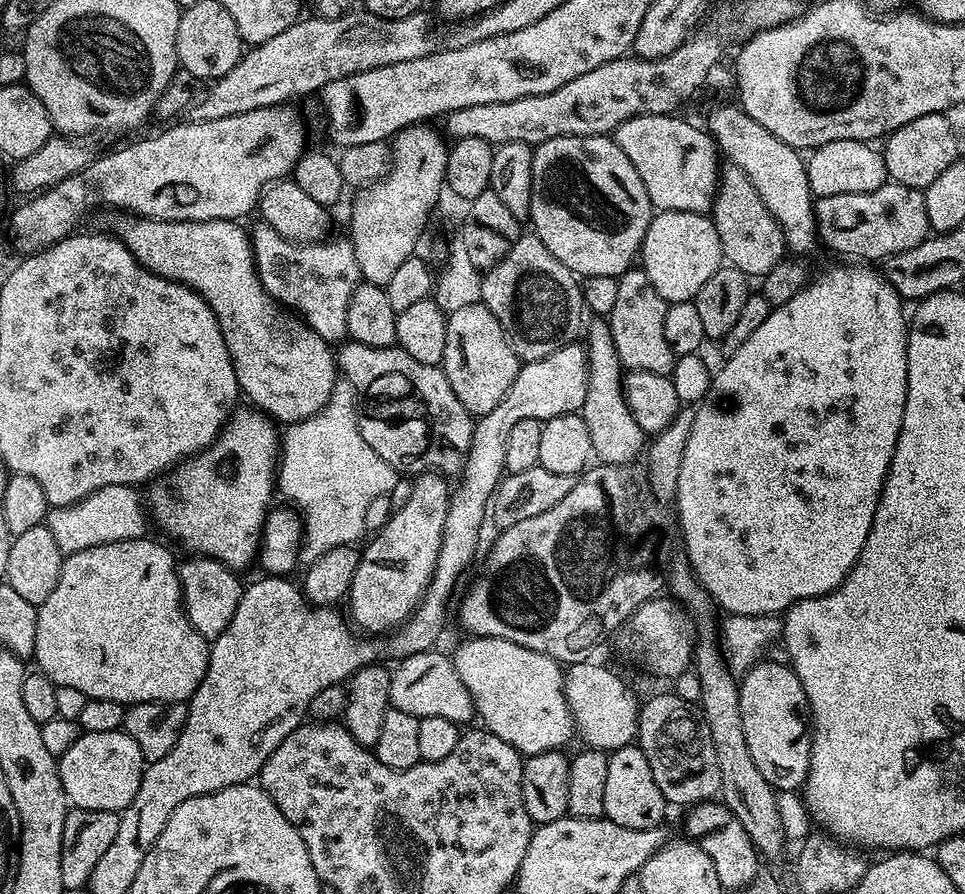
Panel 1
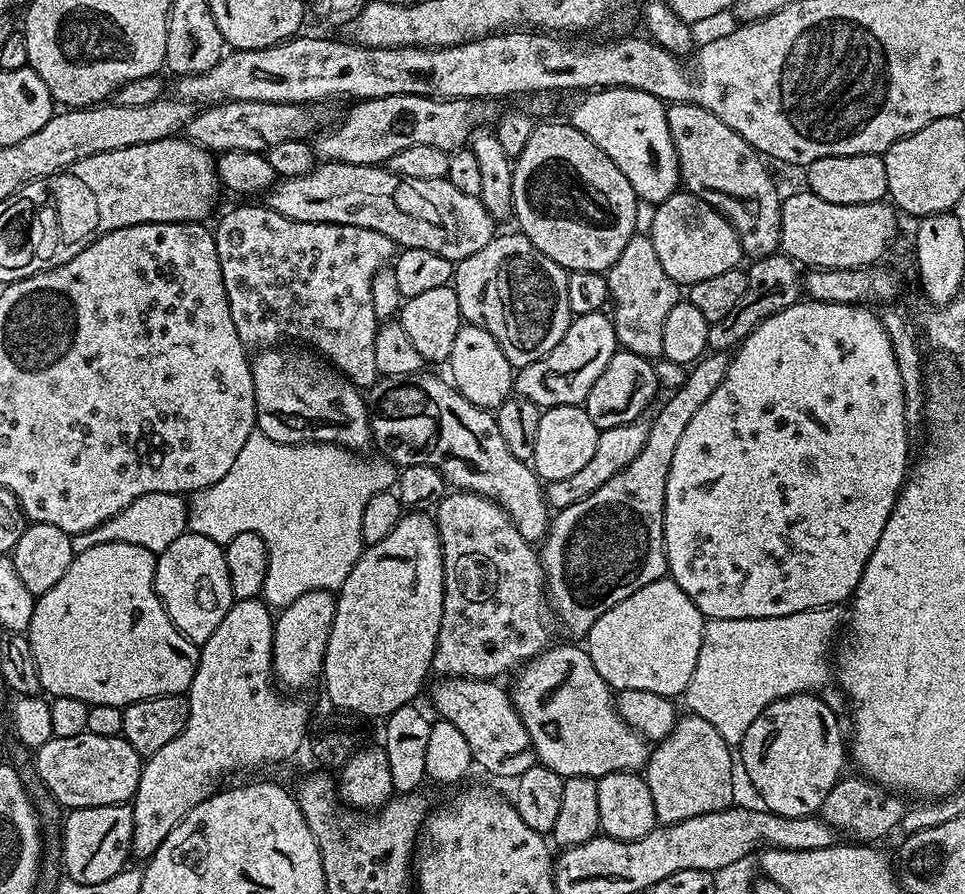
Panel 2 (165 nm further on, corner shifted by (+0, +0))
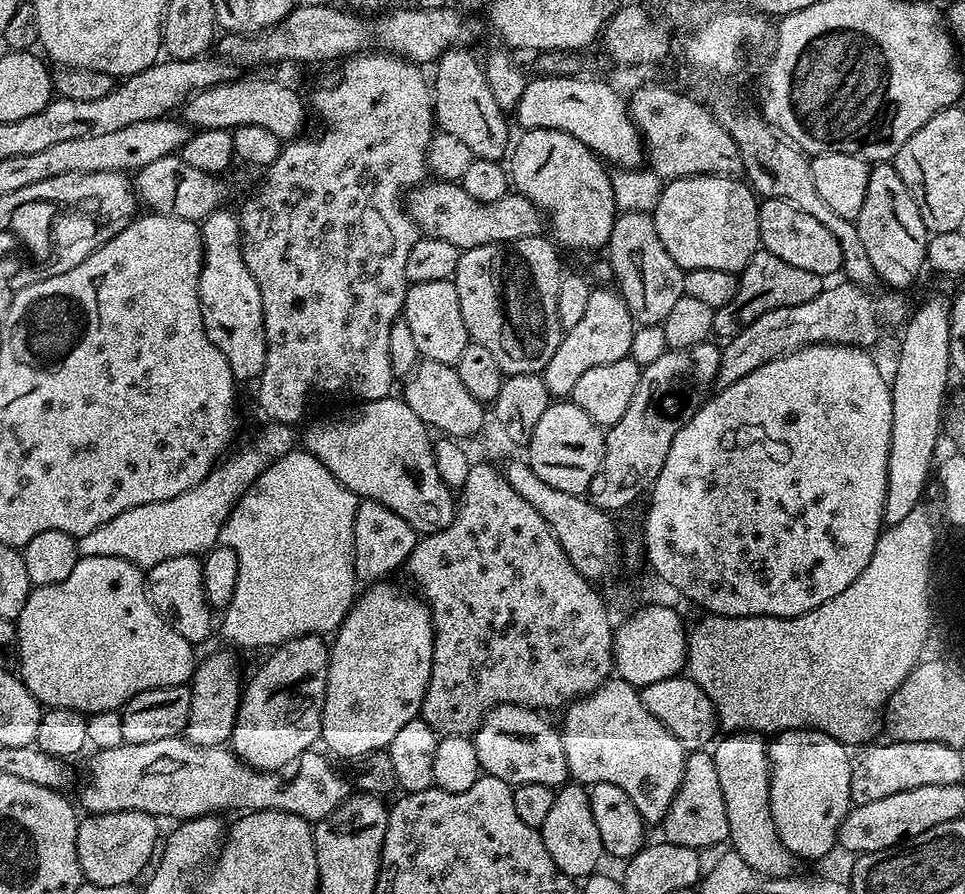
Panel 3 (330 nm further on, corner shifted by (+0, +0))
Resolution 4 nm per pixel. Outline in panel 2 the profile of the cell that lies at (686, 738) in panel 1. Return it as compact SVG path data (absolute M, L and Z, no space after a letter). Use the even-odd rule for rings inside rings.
M684 714L679 717L674 726L674 730L670 730L670 734L666 734L664 740L659 741L651 749L648 762L642 769L642 775L645 782L650 786L650 798L654 798L654 814L657 821L661 825L677 824L678 822L686 822L686 818L698 818L698 814L714 814L718 810L726 810L733 807L732 800L732 760L734 764L734 752L728 743L722 738L722 734L718 734L718 730L714 730L714 726L710 726L710 722L706 722L706 718L698 718L691 714Z

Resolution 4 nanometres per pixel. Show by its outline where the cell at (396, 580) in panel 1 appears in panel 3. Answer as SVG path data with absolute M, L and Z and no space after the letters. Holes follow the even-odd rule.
M392 582L369 583L365 587L368 589L357 595L352 609L334 633L336 641L330 644L328 685L320 734L322 744L325 744L323 747L333 757L355 758L387 749L388 744L394 742L394 734L398 734L406 722L417 719L424 707L434 654L432 609L415 591L407 592L396 584L388 583Z

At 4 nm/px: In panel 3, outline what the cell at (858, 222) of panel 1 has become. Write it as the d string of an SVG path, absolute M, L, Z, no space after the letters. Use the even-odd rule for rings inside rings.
M764 198L759 201L759 206L758 230L763 251L774 254L774 258L782 258L782 262L790 262L790 266L799 266L802 270L810 270L810 274L825 278L841 271L838 242L818 218L810 218L810 214L790 206L785 200Z

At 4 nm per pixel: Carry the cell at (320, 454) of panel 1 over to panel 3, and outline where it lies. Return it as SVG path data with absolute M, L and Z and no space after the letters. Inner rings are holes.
M293 450L287 452L278 462L274 462L261 474L242 494L242 498L232 507L232 513L226 518L226 522L220 531L220 543L230 546L234 554L238 554L238 586L234 586L234 598L230 598L227 608L223 609L224 621L219 621L218 632L221 632L232 644L240 648L264 648L271 650L278 644L284 644L287 640L293 640L299 636L313 634L332 634L339 628L346 614L352 609L352 605L358 595L358 581L354 570L354 514L358 497L351 492L318 458L314 458L307 450Z

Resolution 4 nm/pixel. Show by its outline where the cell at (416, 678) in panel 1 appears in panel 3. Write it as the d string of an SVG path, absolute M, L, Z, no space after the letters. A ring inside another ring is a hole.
M500 704L496 708L490 709L474 733L481 773L494 778L502 778L502 782L513 786L517 784L545 784L555 789L557 786L569 783L566 750L562 750L560 733L555 727L552 729L540 716L543 715L539 711L523 708L517 704Z

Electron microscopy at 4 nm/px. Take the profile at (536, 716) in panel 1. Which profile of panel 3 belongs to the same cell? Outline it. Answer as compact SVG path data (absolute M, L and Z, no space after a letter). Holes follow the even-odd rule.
M609 678L593 692L572 701L563 709L564 728L559 729L562 738L562 750L566 750L566 766L569 777L575 783L585 786L610 782L618 786L618 790L626 790L630 794L630 802L638 806L638 814L642 814L645 825L659 825L668 813L670 802L674 802L674 794L678 794L678 786L682 782L684 757L686 750L646 706L642 706L640 693L634 685L627 684L619 678Z

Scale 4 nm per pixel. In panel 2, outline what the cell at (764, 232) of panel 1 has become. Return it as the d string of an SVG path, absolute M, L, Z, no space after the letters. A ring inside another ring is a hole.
M685 102L682 104L669 103L668 125L670 134L674 138L674 146L678 162L680 163L680 178L683 187L702 198L710 206L714 206L734 226L738 234L738 242L742 246L744 256L752 260L760 260L764 256L773 255L780 246L780 205L782 192L776 189L772 176L768 173L765 157L761 156L756 149L746 142L722 118L710 114L701 104Z

